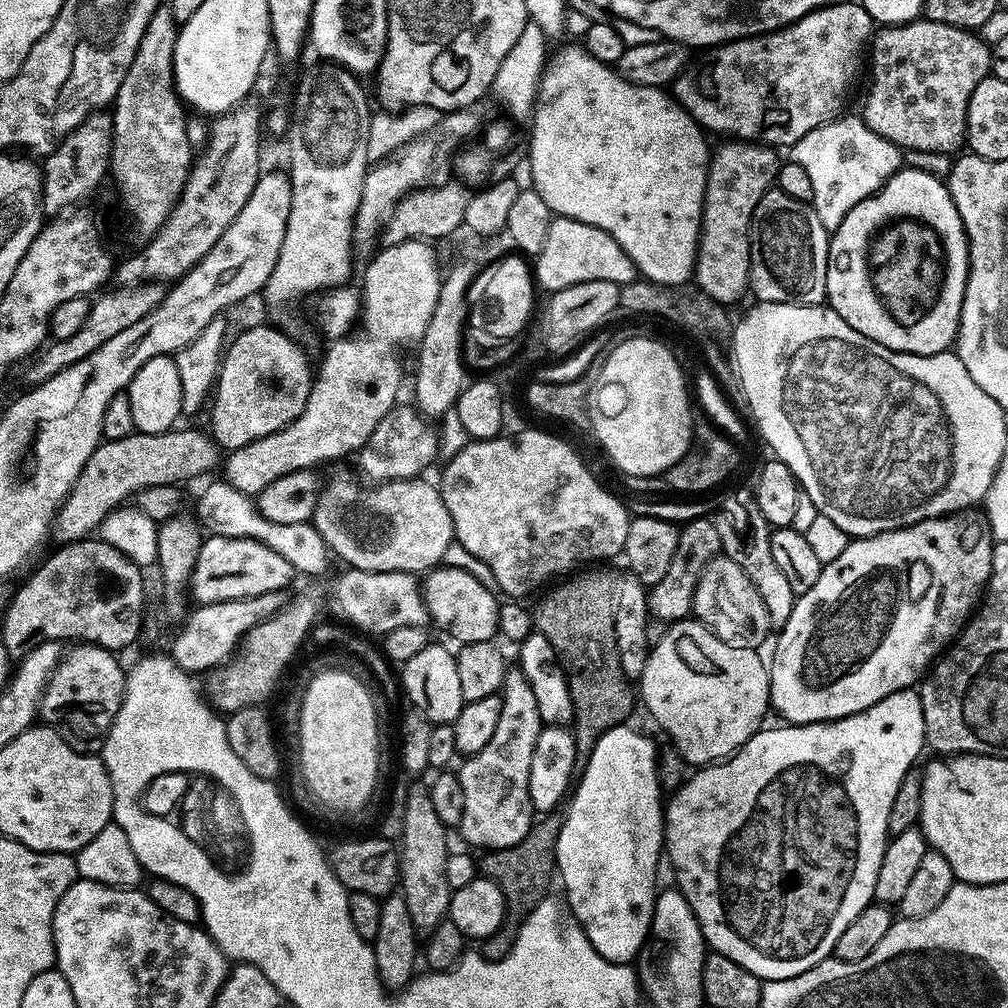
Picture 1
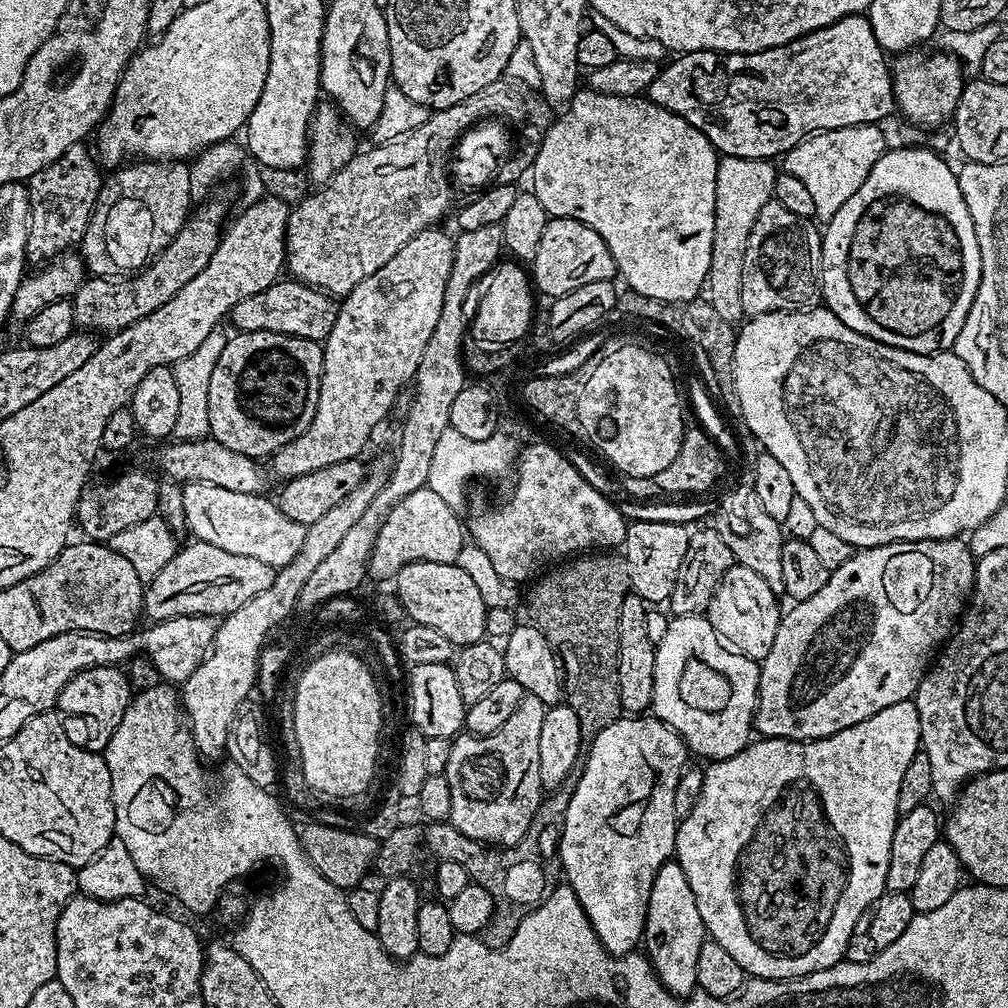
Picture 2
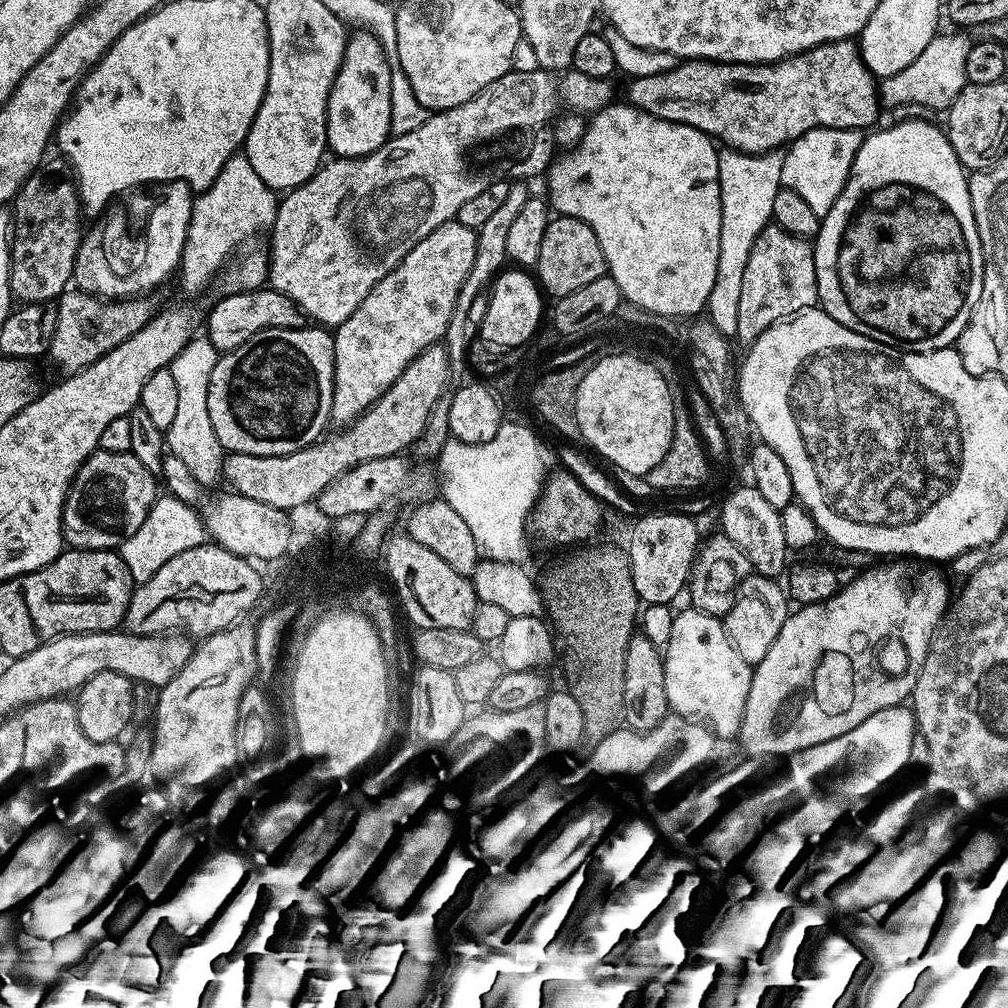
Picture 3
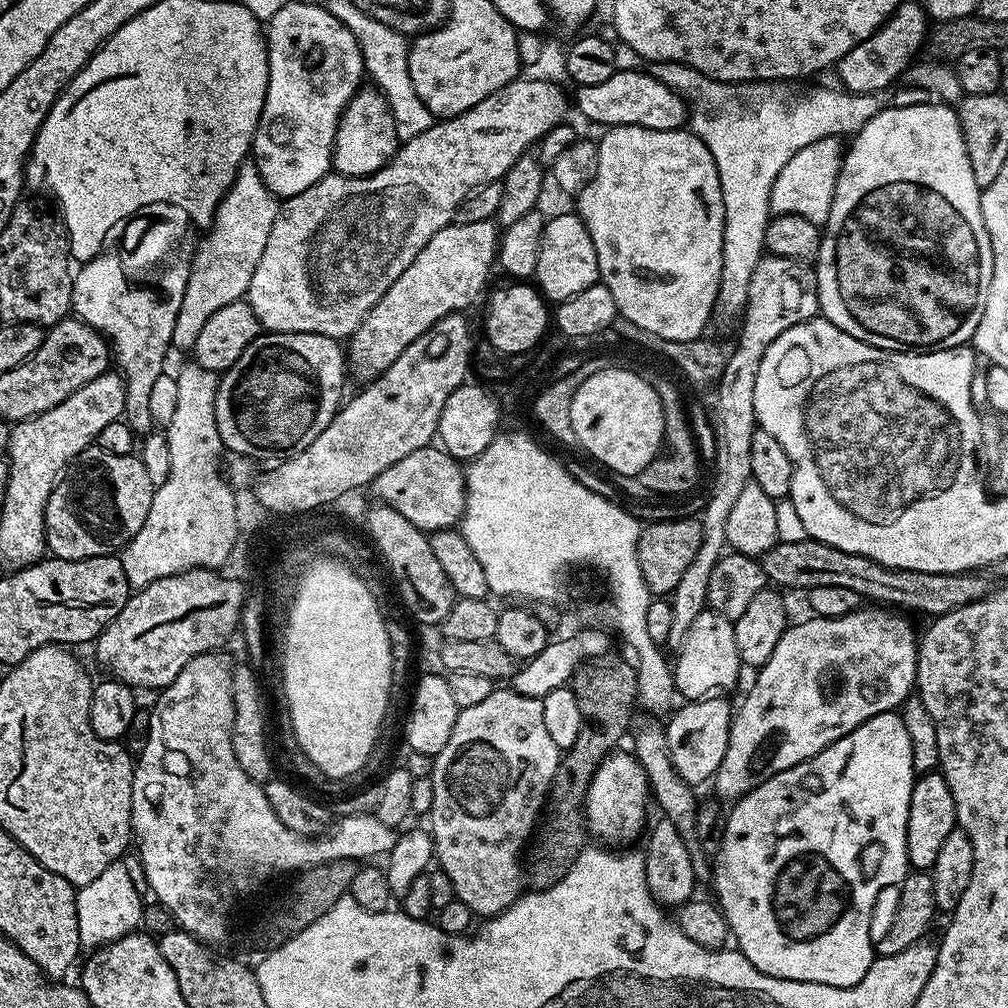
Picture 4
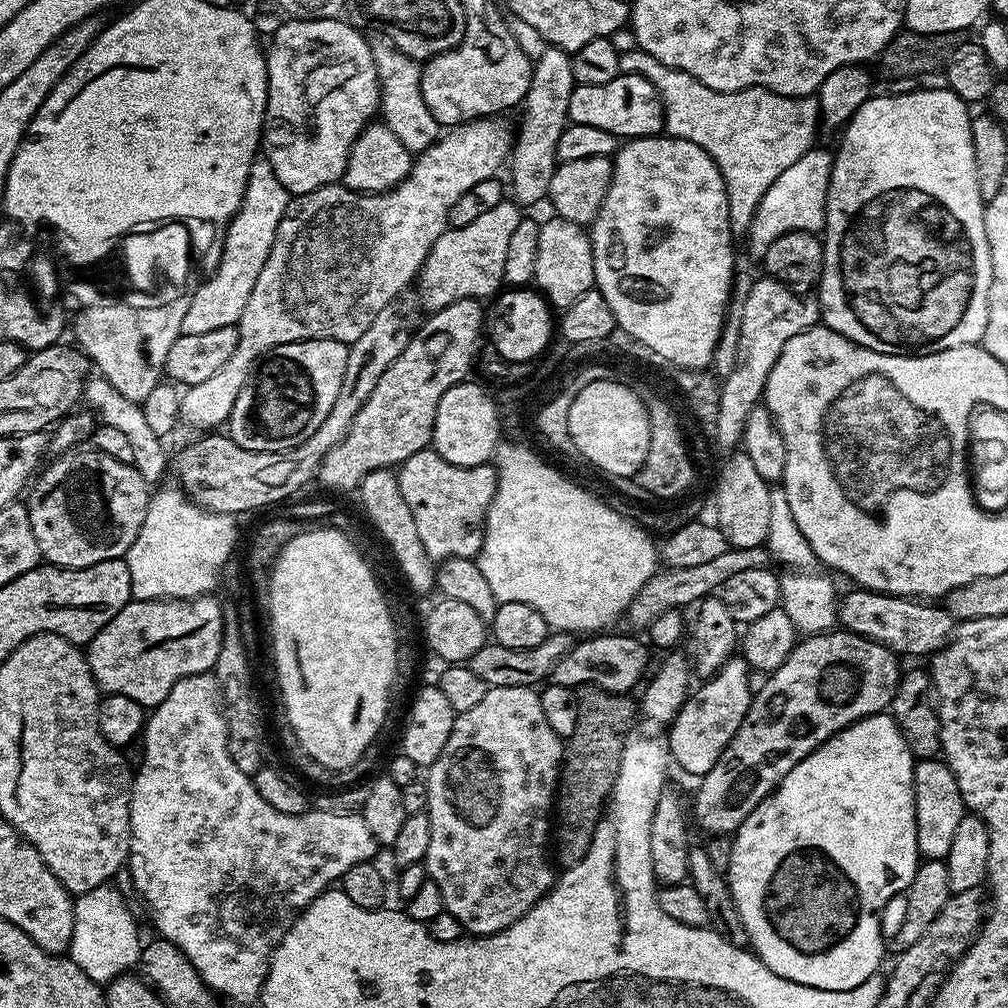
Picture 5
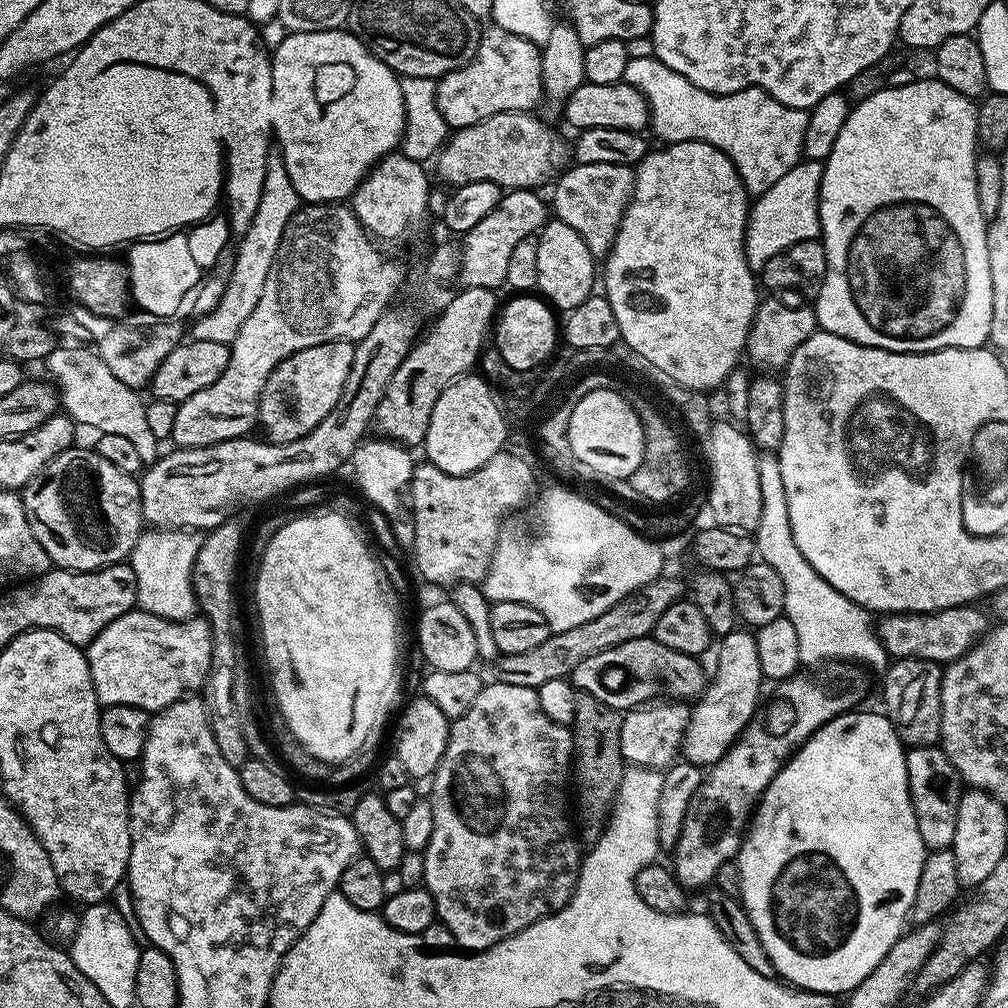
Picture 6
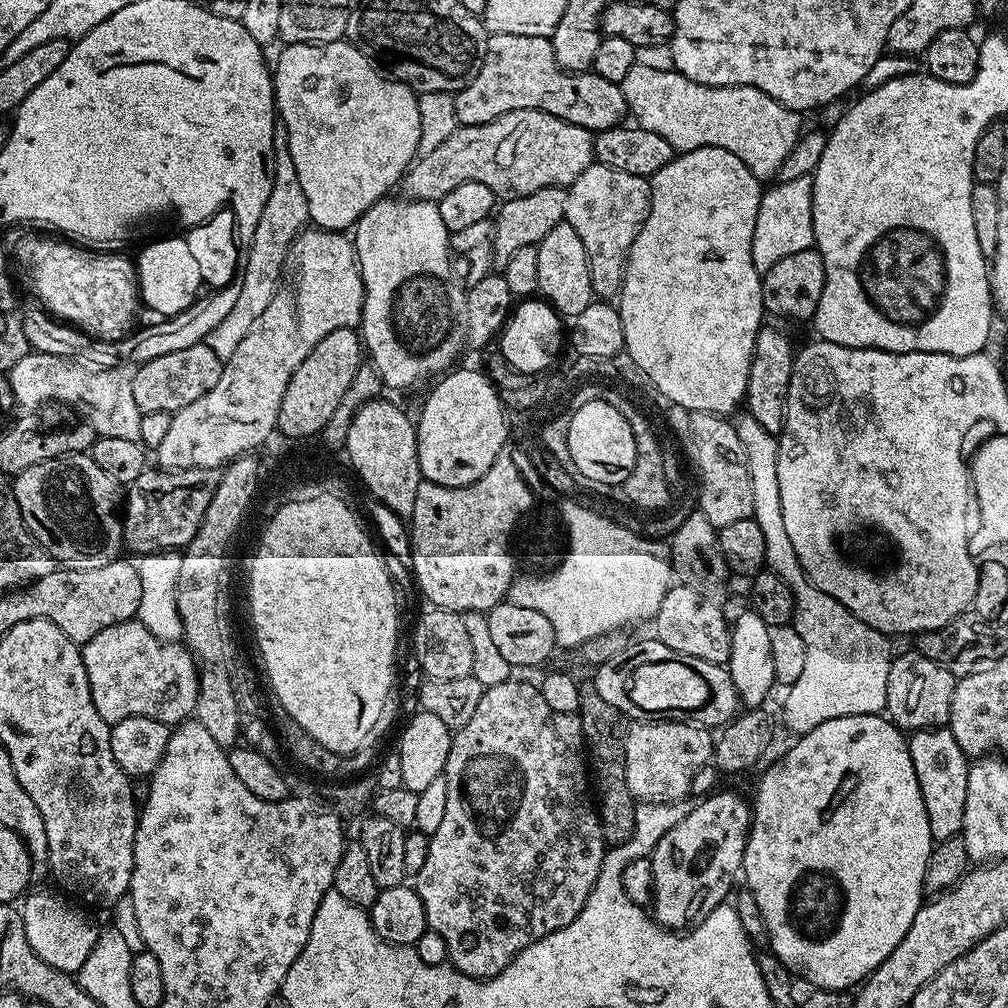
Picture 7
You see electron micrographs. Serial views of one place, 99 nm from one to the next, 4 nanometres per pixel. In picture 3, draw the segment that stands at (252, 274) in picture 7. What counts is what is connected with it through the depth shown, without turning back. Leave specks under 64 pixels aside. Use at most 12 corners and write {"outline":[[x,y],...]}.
{"outline":[[234,154],[192,201],[178,267],[200,292],[276,221],[277,193]]}

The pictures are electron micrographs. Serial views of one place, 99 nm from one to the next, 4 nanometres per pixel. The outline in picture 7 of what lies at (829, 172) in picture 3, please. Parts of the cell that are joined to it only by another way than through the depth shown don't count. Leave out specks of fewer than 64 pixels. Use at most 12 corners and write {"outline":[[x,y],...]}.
{"outline":[[812,177],[769,187],[754,222],[763,274],[815,243]]}

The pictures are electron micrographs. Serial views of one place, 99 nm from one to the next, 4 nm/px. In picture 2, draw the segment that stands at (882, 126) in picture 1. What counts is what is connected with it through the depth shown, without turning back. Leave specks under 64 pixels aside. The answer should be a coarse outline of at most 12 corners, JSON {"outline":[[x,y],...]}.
{"outline":[[951,52],[891,61],[899,115],[925,130],[953,119],[966,69]]}

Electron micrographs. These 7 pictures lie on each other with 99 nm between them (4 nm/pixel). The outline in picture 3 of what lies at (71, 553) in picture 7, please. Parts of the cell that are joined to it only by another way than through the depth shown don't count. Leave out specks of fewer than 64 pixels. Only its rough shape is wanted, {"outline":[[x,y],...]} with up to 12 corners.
{"outline":[[95,451],[64,496],[68,548],[119,549],[158,499],[132,452]]}

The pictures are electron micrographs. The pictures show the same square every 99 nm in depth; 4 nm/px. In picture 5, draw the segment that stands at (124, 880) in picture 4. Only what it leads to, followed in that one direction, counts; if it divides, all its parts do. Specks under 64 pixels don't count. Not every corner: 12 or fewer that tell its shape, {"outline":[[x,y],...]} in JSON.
{"outline":[[120,888],[74,902],[69,959],[108,984],[138,963],[142,939]]}

